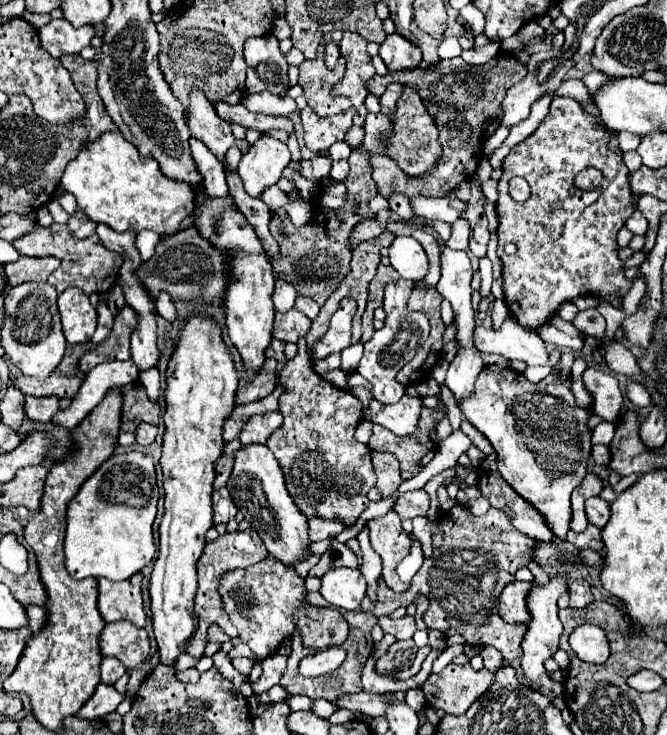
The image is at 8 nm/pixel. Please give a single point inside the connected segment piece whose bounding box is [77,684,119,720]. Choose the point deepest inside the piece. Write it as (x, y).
(101, 703)

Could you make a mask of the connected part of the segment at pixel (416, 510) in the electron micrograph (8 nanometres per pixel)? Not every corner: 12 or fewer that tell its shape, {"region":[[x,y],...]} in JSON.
{"region":[[411,490],[401,494],[393,510],[401,518],[425,516],[429,494]]}

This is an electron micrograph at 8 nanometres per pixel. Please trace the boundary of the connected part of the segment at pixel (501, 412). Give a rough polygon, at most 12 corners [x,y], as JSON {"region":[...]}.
{"region":[[485,366],[463,416],[565,540],[591,430],[557,376]]}

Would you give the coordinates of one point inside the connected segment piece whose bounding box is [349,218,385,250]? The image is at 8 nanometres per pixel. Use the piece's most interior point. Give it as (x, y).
(369, 228)

